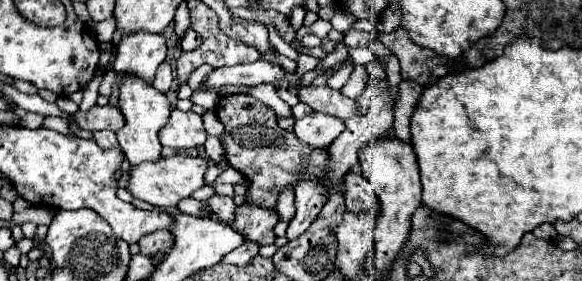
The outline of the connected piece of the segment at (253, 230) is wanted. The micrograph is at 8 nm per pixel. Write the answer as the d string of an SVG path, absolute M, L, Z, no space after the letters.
M243 202L235 208L235 220L233 228L241 232L247 240L253 240L261 246L273 244L275 234L273 228L277 224L277 212L271 208L261 208L253 202Z

